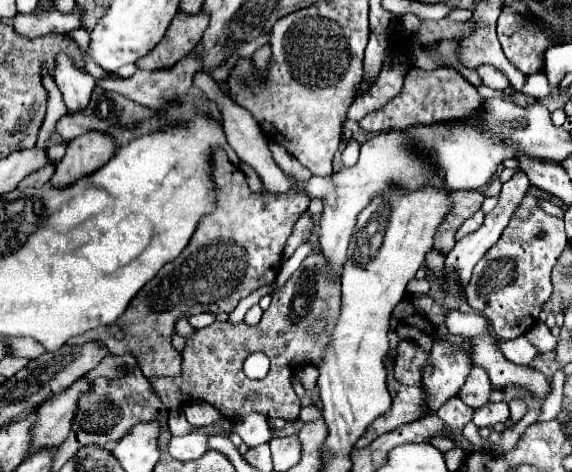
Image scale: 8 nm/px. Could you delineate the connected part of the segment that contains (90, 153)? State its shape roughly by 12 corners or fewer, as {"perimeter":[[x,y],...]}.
{"perimeter":[[106,132],[68,142],[52,186],[68,186],[116,152]]}

